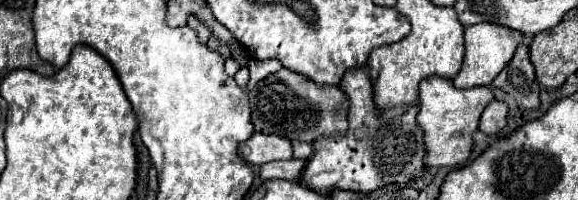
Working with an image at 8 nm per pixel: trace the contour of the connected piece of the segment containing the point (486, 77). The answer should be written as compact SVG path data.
M480 22L476 26L464 28L464 60L460 72L452 78L456 88L474 88L474 86L488 86L496 78L496 74L510 62L516 46L524 40L524 36L516 30L510 30L500 24Z

